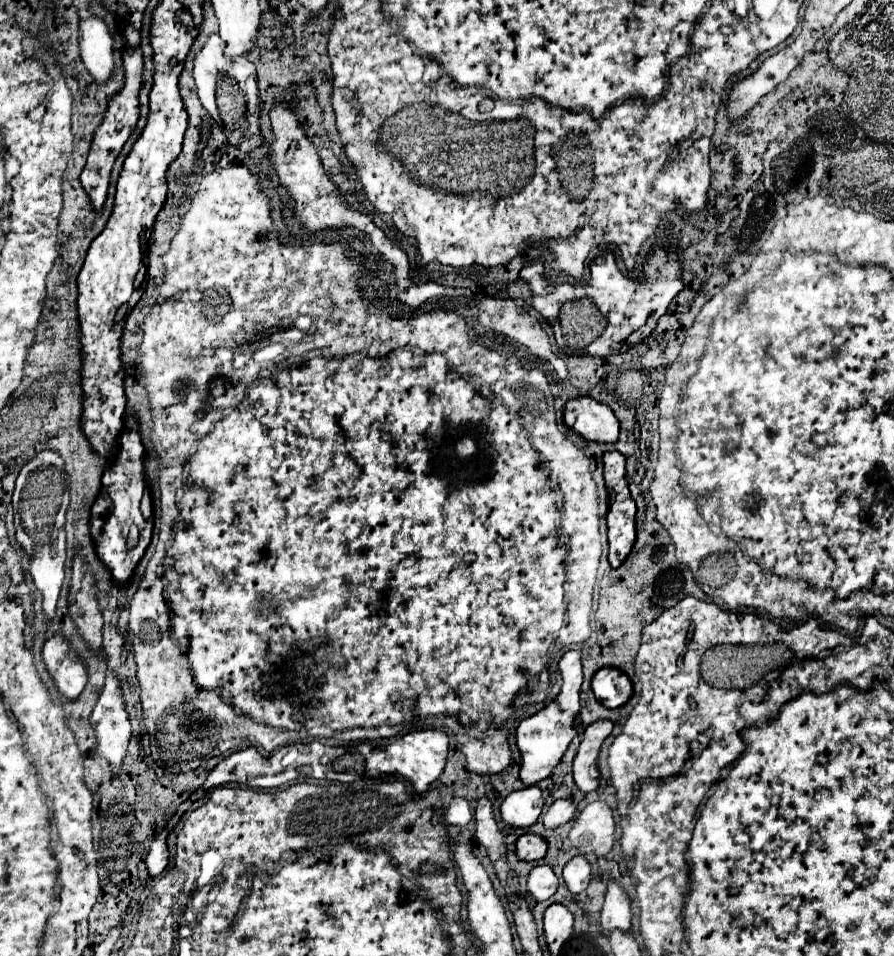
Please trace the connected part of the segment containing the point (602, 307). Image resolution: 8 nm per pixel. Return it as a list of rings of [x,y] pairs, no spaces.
[[[662,246],[656,248],[656,252],[648,258],[648,262],[644,264],[644,276],[648,278],[646,282],[634,282],[624,278],[624,274],[618,270],[614,254],[612,252],[604,252],[598,260],[594,260],[590,264],[590,296],[592,302],[596,304],[596,308],[600,310],[600,314],[606,318],[608,326],[602,332],[602,336],[598,336],[590,346],[586,346],[584,350],[564,350],[570,356],[600,356],[600,358],[608,358],[610,354],[616,352],[626,352],[636,344],[622,344],[626,342],[626,338],[634,332],[640,332],[642,336],[648,336],[662,314],[666,314],[670,302],[674,300],[674,296],[682,290],[682,280],[680,276],[680,266],[668,258],[668,254],[662,250]]]

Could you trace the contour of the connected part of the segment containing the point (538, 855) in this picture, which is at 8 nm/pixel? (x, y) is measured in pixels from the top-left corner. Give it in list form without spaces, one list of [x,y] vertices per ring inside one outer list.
[[[522,834],[516,840],[516,856],[524,862],[536,862],[542,860],[546,854],[546,842],[544,838],[536,836],[536,834]]]

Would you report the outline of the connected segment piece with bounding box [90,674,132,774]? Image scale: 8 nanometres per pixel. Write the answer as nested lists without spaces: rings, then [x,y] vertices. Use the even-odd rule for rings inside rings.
[[[114,674],[106,676],[102,694],[90,716],[92,730],[96,732],[96,756],[108,760],[114,774],[120,772],[120,764],[130,740],[130,722],[124,710],[120,694],[120,682]]]

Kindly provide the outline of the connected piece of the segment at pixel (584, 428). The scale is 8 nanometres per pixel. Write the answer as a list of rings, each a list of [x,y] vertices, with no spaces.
[[[584,396],[570,400],[566,404],[566,410],[572,410],[576,414],[576,424],[572,430],[584,440],[610,444],[618,440],[618,420],[608,406]]]

